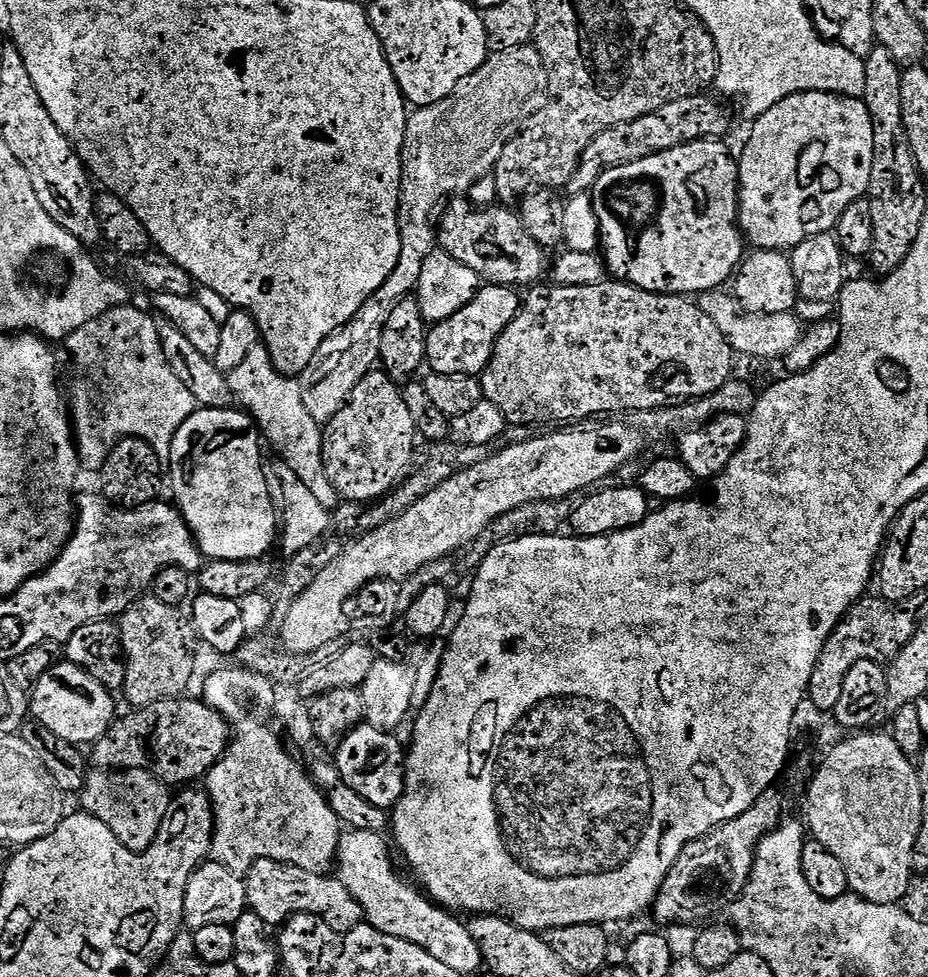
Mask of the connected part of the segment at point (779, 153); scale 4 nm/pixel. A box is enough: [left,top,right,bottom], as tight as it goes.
[738,92,874,252]

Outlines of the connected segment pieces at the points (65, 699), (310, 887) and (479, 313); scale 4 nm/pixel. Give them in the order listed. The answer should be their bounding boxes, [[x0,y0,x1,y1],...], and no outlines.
[[30,662,117,746],[245,859,363,934],[424,287,522,377]]

